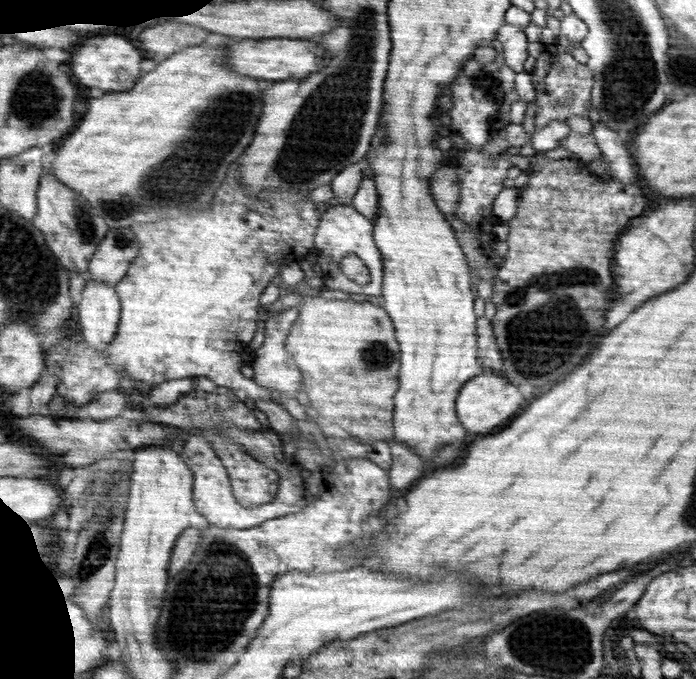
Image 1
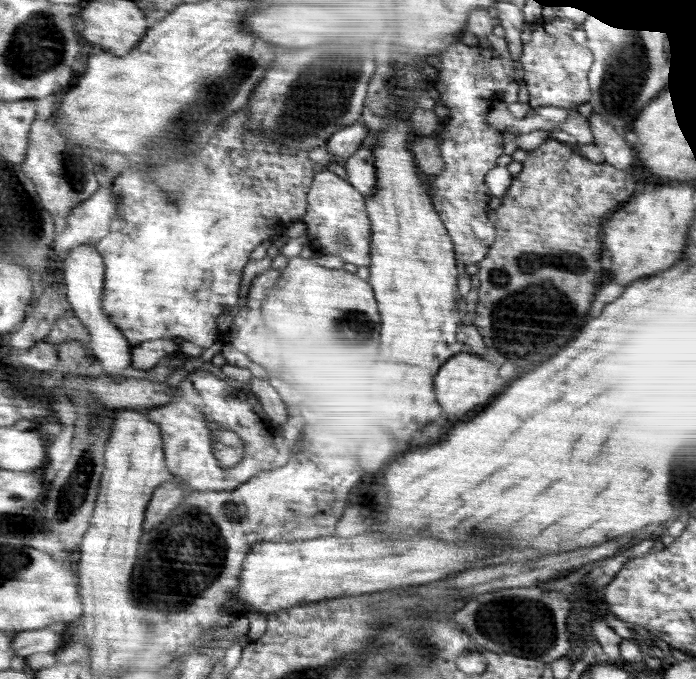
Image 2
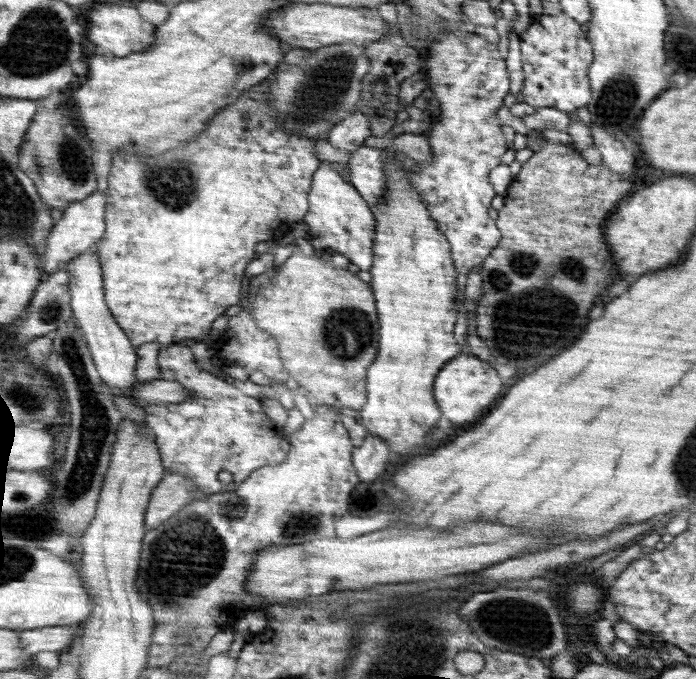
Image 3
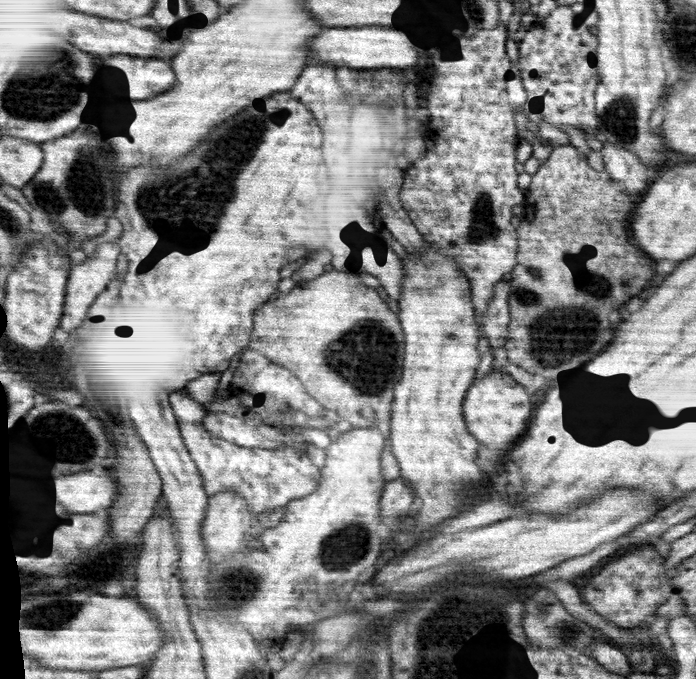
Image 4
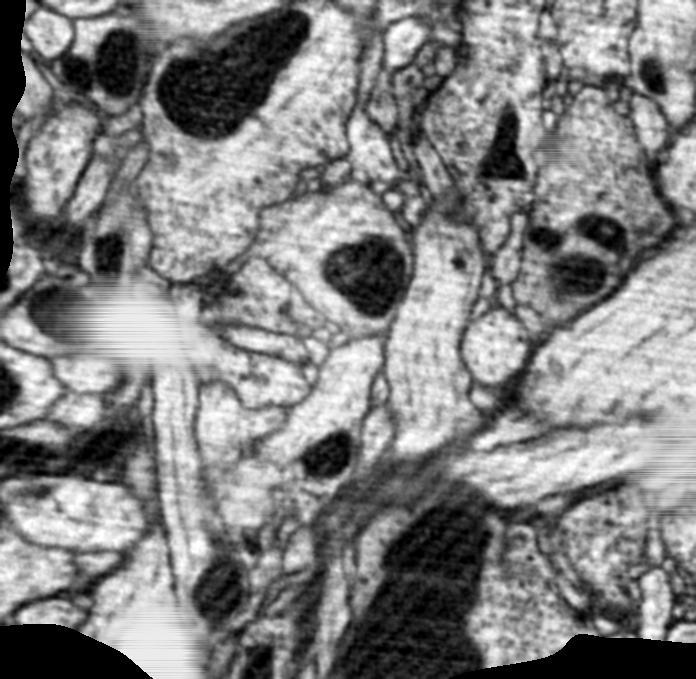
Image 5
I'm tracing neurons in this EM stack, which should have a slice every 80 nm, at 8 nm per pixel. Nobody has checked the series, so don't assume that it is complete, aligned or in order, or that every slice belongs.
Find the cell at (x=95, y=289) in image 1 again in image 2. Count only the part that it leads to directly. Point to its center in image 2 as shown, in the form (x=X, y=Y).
(x=85, y=272)

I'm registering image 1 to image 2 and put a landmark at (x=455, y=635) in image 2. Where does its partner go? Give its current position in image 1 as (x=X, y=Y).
(x=490, y=659)

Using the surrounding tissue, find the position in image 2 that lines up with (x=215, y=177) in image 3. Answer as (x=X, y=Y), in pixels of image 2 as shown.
(x=215, y=177)

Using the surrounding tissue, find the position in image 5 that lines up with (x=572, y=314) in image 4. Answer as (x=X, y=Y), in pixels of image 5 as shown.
(x=582, y=256)

